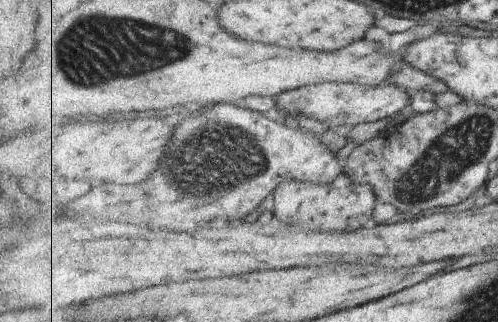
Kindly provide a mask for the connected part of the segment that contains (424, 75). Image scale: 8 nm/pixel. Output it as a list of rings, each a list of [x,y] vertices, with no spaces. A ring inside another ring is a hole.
[[[407,65],[401,71],[392,73],[388,84],[398,85],[407,91],[427,90],[436,93],[443,93],[450,90],[450,84],[447,85],[443,80],[436,78],[430,73],[420,70],[418,67]]]

